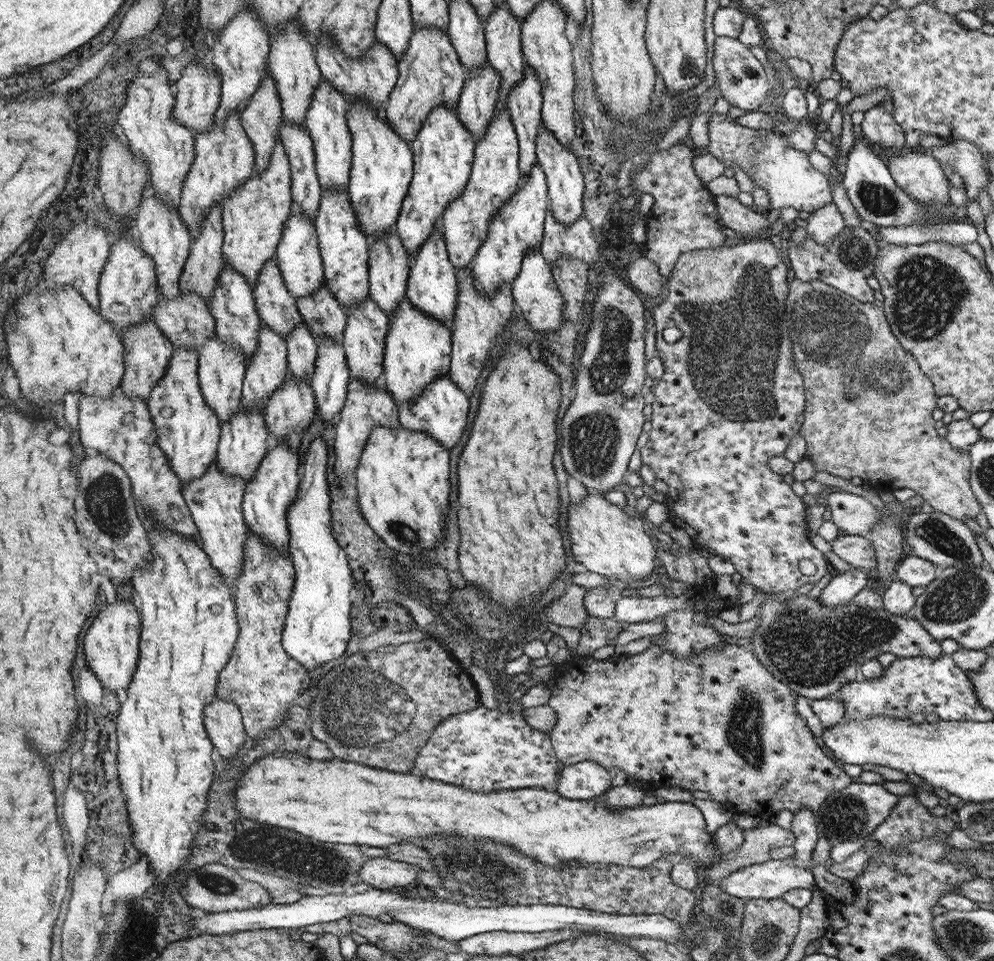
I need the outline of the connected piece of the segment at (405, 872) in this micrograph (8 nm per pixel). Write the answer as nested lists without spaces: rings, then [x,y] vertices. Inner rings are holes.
[[[369,858],[359,868],[361,882],[373,886],[373,890],[391,890],[393,886],[417,886],[417,874],[421,868],[409,866],[407,862],[395,862],[391,858]]]

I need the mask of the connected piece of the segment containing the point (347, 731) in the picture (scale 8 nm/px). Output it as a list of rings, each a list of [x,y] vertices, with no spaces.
[[[433,640],[379,646],[375,652],[355,652],[341,666],[337,666],[337,674],[329,674],[329,678],[325,674],[321,678],[311,702],[309,732],[315,740],[327,744],[335,760],[357,762],[399,774],[407,774],[415,768],[415,760],[421,748],[431,738],[433,730],[445,722],[445,718],[469,712],[479,704],[471,678]]]

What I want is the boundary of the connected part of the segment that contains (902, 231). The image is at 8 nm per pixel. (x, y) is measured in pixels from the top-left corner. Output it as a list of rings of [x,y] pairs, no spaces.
[[[959,222],[941,224],[933,228],[923,226],[879,226],[879,238],[883,244],[895,246],[921,246],[927,242],[941,242],[947,246],[963,248],[965,244],[973,244],[977,234],[975,226]]]

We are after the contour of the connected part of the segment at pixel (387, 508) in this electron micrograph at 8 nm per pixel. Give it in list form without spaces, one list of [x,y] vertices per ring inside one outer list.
[[[377,426],[363,450],[357,474],[357,504],[365,522],[377,532],[377,536],[401,556],[415,556],[415,560],[431,556],[431,548],[443,540],[443,522],[447,514],[449,496],[449,454],[441,442],[433,440],[425,432],[407,428]]]

